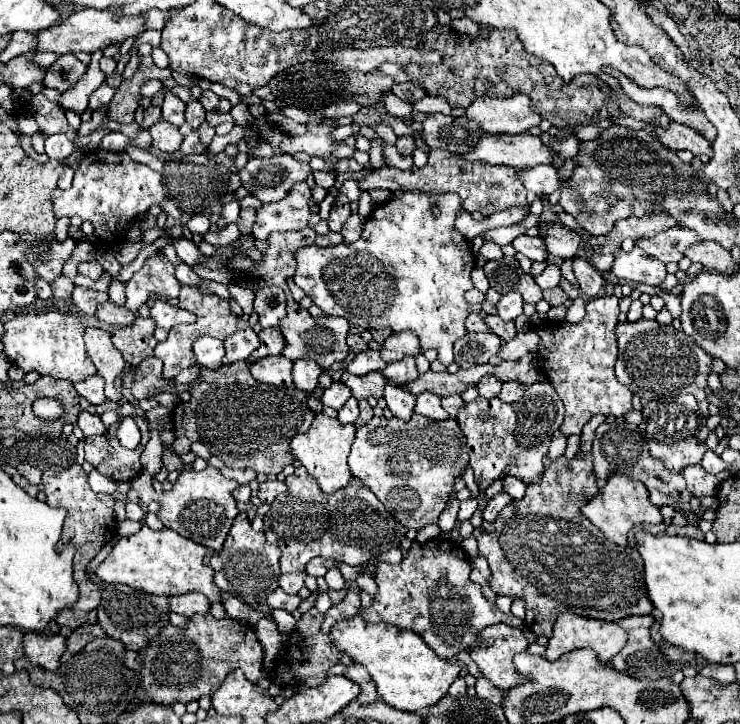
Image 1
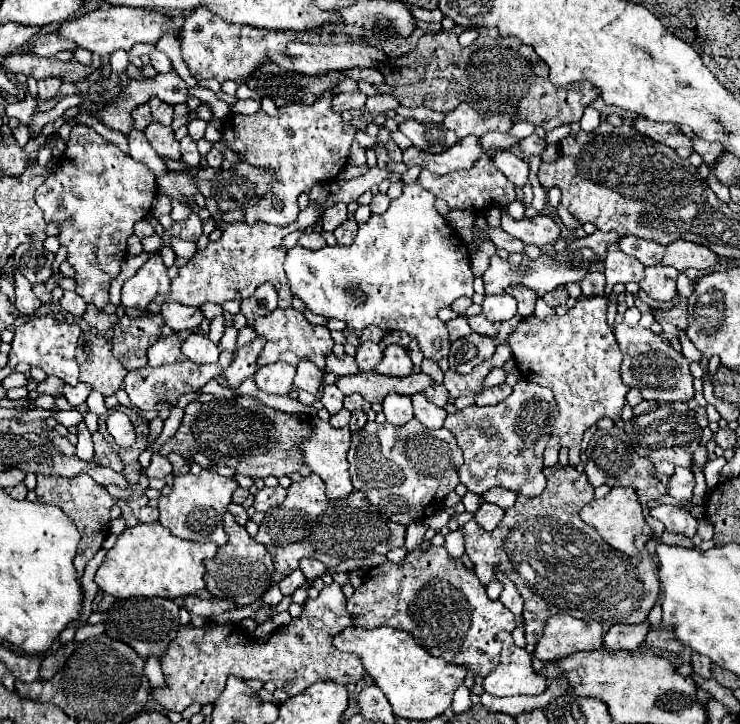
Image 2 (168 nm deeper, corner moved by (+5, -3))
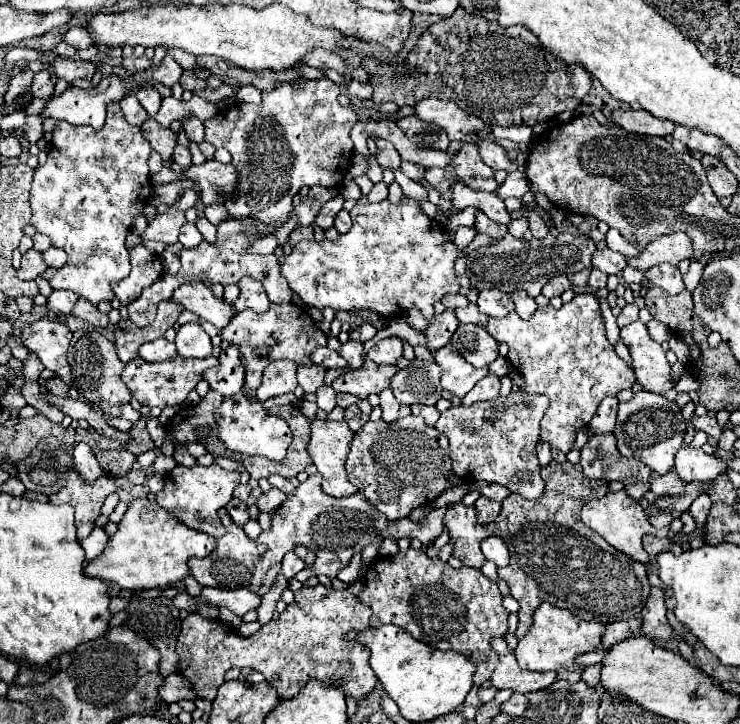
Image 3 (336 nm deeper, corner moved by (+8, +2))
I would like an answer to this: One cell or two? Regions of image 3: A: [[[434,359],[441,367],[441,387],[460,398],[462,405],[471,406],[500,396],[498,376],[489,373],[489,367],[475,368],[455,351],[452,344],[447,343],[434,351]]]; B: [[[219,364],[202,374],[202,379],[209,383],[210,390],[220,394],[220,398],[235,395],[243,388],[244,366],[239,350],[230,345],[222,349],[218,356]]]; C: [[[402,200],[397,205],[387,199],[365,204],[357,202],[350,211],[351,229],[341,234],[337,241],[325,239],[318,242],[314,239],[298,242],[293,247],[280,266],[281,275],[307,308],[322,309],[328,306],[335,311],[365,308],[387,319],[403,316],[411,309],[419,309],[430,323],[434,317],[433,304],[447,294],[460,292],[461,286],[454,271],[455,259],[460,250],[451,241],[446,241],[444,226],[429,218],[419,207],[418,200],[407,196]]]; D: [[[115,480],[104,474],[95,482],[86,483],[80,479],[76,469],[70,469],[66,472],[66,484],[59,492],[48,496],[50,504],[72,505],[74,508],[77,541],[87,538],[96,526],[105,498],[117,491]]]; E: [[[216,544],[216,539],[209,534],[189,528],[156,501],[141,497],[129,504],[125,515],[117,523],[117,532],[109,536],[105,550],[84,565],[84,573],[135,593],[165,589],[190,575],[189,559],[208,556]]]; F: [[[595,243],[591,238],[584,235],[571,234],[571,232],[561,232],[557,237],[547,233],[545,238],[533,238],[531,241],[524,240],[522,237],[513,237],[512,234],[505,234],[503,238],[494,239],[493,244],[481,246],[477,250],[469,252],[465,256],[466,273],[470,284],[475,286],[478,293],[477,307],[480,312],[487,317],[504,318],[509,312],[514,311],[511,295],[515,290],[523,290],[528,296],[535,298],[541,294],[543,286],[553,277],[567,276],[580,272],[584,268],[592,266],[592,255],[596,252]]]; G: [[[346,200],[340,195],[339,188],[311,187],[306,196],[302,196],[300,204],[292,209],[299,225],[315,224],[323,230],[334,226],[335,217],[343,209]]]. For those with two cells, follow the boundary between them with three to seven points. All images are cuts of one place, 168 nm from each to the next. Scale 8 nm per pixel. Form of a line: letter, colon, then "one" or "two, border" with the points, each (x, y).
A: two, border (489, 373), (474, 386), (460, 399)
B: one
C: one
D: one
E: one
F: two, border (479, 291), (483, 288), (495, 287), (509, 294)
G: two, border (339, 195), (332, 197), (318, 211), (314, 217), (314, 223)

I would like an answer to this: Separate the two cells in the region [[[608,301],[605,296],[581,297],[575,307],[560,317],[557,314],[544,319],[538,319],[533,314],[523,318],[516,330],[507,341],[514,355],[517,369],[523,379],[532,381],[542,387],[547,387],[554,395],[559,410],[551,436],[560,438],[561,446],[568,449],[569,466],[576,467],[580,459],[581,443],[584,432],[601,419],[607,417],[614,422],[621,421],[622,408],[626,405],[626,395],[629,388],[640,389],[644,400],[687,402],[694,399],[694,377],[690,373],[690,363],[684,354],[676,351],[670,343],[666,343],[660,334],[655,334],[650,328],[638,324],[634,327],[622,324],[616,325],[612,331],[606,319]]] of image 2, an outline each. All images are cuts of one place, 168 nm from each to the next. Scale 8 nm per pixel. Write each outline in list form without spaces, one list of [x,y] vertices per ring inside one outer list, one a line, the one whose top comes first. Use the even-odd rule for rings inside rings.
[[[605,296],[581,297],[575,307],[560,317],[557,314],[538,319],[533,314],[523,318],[507,341],[523,379],[547,387],[554,395],[559,410],[551,436],[560,438],[568,449],[569,466],[576,467],[580,459],[584,432],[607,417],[621,421],[629,388],[622,382],[622,353],[606,312]]]
[[[623,322],[615,327],[613,333],[623,357],[620,364],[621,379],[628,388],[640,389],[644,400],[687,402],[694,399],[697,391],[692,384],[694,377],[690,373],[691,362],[682,352],[666,343],[660,334],[655,334],[640,324],[630,327]]]

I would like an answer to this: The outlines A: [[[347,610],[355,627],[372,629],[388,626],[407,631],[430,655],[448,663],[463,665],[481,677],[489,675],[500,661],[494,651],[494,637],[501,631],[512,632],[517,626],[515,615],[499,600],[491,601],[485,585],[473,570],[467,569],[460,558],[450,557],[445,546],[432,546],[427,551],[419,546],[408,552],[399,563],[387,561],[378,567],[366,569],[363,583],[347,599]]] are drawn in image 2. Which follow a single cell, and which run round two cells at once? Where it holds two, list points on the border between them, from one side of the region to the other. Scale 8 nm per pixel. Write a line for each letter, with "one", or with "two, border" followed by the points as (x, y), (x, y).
A: one

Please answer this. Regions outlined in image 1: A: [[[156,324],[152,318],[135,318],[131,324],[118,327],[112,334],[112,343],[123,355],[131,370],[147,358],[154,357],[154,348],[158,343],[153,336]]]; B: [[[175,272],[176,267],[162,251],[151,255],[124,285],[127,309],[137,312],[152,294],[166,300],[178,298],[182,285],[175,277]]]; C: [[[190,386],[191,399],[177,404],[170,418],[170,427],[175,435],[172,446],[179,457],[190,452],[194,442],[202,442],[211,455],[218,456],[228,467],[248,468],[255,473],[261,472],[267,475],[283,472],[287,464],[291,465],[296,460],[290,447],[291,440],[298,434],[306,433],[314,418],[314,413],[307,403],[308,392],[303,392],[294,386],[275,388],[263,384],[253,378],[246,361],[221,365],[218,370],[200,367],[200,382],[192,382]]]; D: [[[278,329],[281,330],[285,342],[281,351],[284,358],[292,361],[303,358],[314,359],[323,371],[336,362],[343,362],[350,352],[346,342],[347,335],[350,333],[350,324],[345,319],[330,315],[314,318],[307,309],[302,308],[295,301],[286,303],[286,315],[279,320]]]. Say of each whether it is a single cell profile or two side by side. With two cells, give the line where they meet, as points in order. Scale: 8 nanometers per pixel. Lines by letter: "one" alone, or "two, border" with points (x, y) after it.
A: one
B: one
C: one
D: one

